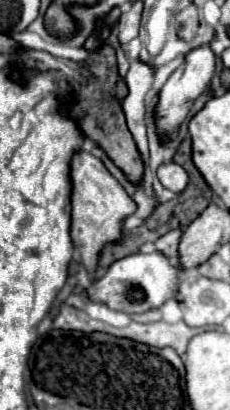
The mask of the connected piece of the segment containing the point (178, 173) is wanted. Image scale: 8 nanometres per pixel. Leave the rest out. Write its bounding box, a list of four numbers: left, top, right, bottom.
[158,163,188,193]

